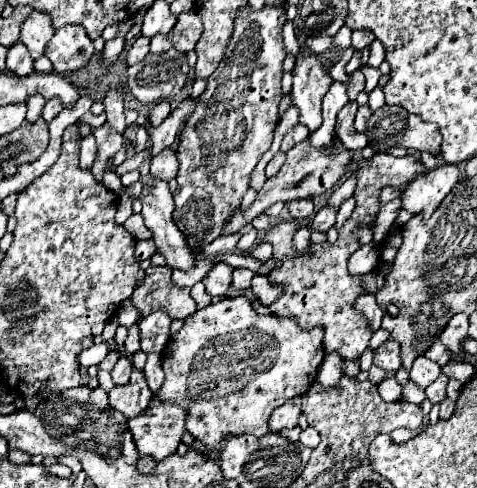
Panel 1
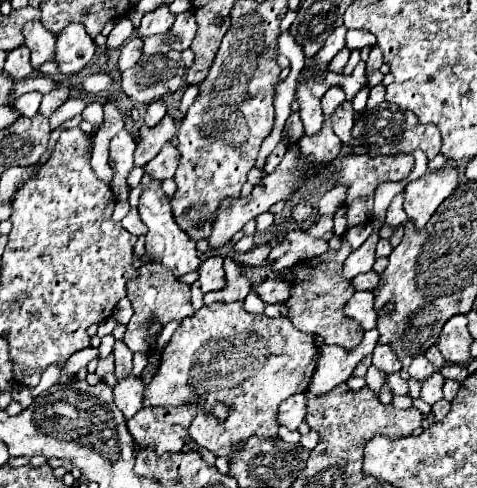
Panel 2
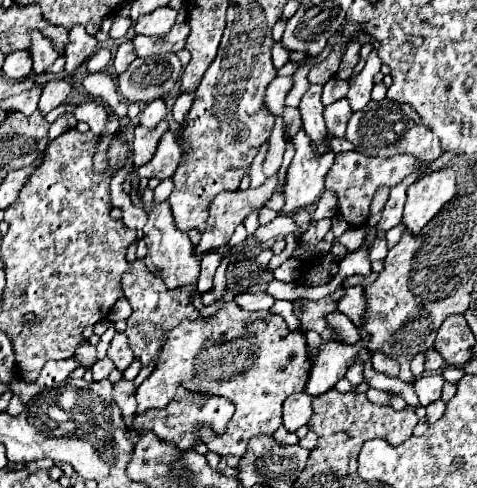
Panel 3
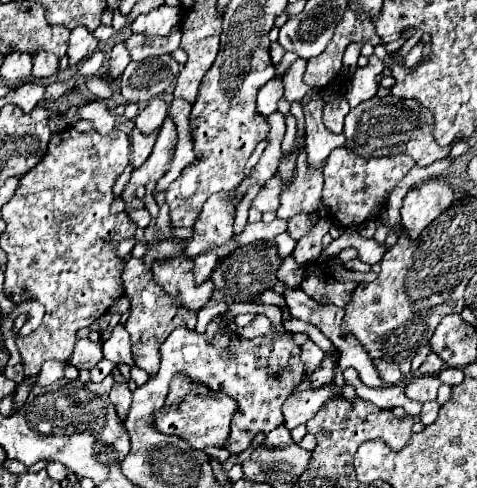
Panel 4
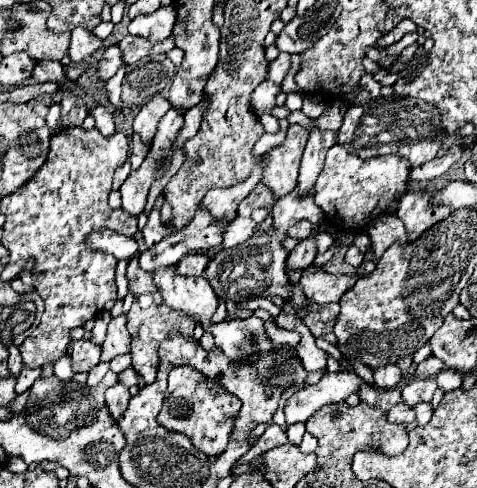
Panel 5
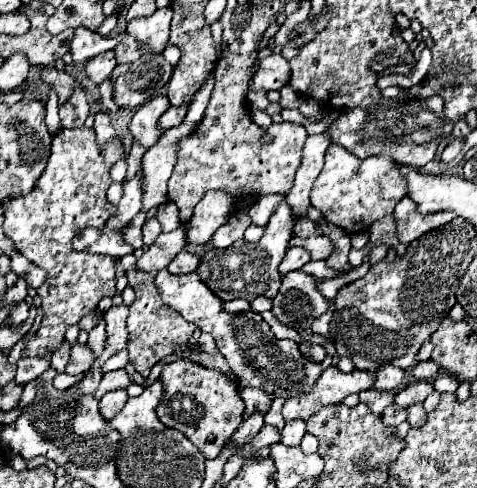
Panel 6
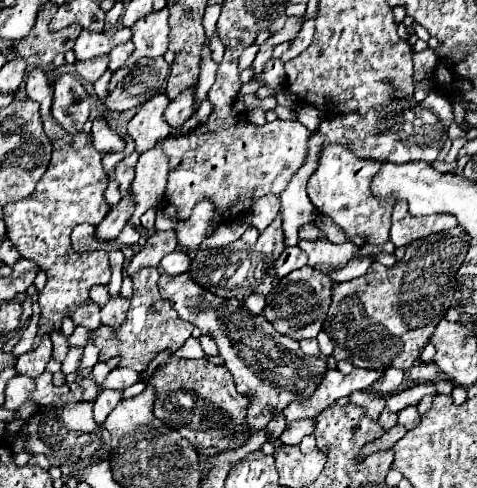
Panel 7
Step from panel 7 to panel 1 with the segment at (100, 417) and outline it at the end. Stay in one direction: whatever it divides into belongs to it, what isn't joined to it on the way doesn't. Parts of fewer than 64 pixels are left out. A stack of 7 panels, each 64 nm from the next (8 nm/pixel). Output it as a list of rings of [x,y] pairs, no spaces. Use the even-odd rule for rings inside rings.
[[[132,370],[132,378],[128,386],[114,386],[108,394],[110,408],[116,408],[126,418],[138,416],[148,408],[148,402],[152,400],[152,390],[146,384],[146,376],[142,370]]]

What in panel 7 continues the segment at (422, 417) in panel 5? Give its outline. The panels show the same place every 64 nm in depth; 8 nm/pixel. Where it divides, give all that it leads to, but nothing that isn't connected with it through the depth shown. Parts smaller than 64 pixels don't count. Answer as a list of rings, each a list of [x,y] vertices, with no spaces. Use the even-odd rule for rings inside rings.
[[[408,406],[408,408],[400,410],[400,412],[398,412],[398,422],[404,424],[408,430],[410,430],[410,428],[416,428],[416,426],[420,424],[420,414],[418,414],[416,406]]]

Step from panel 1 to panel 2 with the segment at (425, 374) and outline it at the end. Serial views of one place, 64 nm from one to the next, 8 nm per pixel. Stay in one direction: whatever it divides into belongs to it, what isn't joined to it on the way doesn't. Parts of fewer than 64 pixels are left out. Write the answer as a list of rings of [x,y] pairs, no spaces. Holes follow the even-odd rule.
[[[424,354],[416,356],[410,364],[410,378],[418,380],[418,382],[424,382],[428,376],[432,376],[436,372],[436,368],[428,362],[428,358]]]

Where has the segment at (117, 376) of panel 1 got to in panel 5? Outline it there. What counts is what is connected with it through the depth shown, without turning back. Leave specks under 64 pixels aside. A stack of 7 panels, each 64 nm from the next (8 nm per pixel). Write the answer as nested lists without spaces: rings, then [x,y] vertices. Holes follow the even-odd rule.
[[[126,316],[112,318],[108,326],[108,336],[102,344],[102,362],[110,362],[112,358],[130,352],[130,334],[126,330]]]

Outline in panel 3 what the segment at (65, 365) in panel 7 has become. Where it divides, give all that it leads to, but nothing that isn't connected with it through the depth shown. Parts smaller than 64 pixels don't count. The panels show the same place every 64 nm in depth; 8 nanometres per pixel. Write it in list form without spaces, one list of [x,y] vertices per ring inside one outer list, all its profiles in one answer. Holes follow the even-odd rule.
[[[88,342],[82,344],[82,346],[78,346],[76,358],[82,362],[84,368],[90,368],[90,366],[94,364],[94,360],[96,360],[96,346],[92,346],[92,344],[88,344]]]

